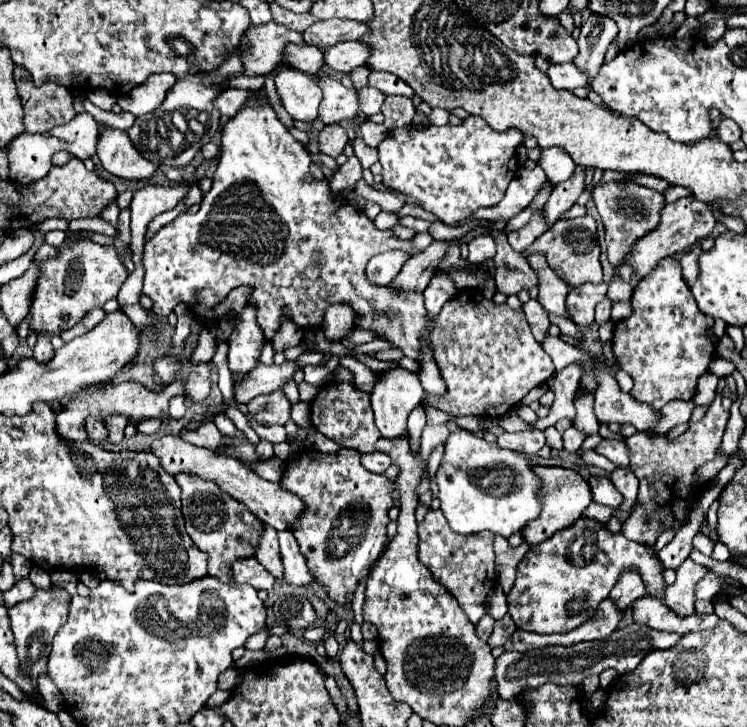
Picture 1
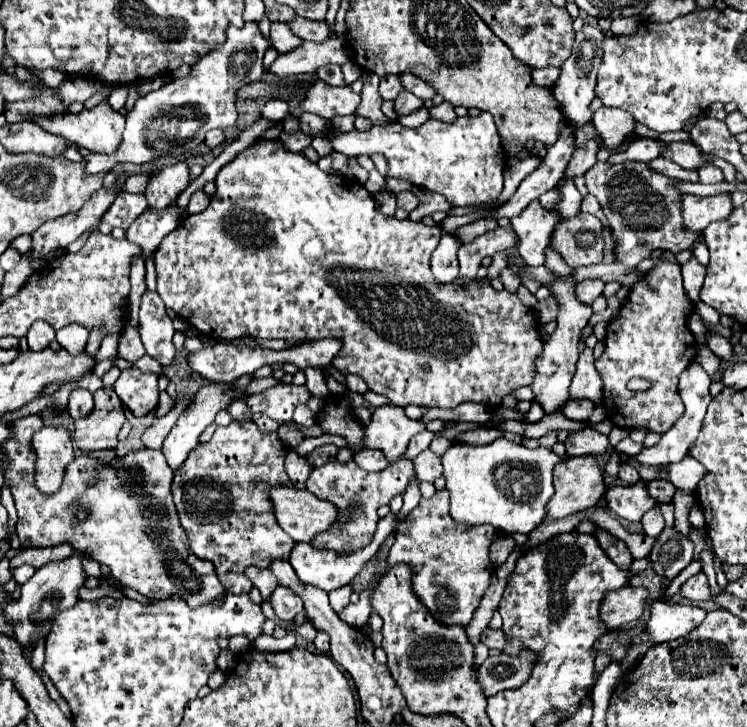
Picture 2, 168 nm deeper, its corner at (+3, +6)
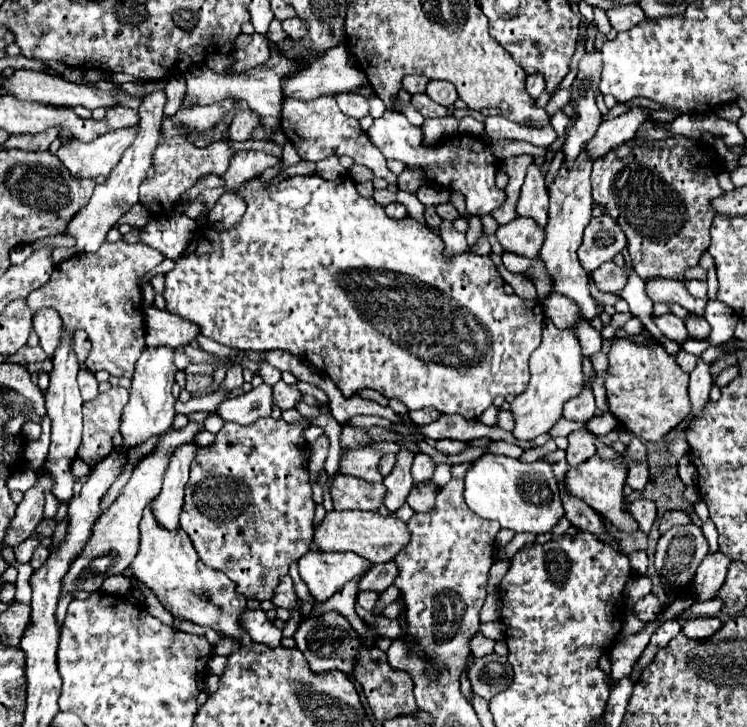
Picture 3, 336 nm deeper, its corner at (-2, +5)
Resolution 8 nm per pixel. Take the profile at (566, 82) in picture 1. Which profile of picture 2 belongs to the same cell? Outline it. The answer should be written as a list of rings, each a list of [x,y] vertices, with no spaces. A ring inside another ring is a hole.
[[[545,67],[545,69],[533,69],[533,81],[537,85],[543,85],[543,87],[551,87],[557,77],[559,77],[559,71],[557,67]]]

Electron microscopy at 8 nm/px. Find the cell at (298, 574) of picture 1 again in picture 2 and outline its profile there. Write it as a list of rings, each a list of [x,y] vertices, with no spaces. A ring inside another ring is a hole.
[[[387,515],[387,517],[381,517],[379,519],[379,525],[377,525],[377,531],[375,531],[375,537],[373,537],[373,543],[369,543],[369,547],[363,547],[361,551],[357,551],[357,555],[337,555],[333,551],[321,551],[321,549],[313,549],[309,543],[295,543],[293,545],[293,551],[289,555],[289,563],[291,567],[295,569],[297,577],[305,583],[305,585],[313,585],[313,587],[319,587],[323,591],[333,591],[337,587],[343,587],[347,585],[361,569],[363,565],[377,553],[377,549],[381,547],[381,543],[387,539],[389,533],[393,533],[393,529],[397,527],[399,519],[397,515]]]

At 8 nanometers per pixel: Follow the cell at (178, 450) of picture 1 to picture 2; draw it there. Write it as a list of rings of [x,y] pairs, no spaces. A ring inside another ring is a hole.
[[[289,485],[269,487],[269,501],[273,503],[273,513],[275,513],[275,519],[277,519],[279,527],[293,541],[309,543],[313,539],[313,535],[319,535],[321,531],[325,531],[329,527],[329,523],[333,523],[333,519],[337,519],[335,505],[329,503],[329,501],[317,499],[307,489],[295,489],[295,487],[289,487]]]

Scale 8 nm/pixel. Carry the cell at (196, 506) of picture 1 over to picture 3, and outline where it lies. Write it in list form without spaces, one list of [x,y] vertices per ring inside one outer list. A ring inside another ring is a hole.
[[[266,416],[266,418],[260,418],[256,420],[254,424],[250,426],[240,426],[240,424],[232,424],[232,422],[226,422],[222,426],[222,430],[216,434],[216,440],[212,446],[206,446],[206,448],[200,448],[196,458],[192,460],[190,464],[190,482],[186,486],[186,502],[184,502],[184,508],[182,508],[182,516],[180,516],[180,528],[190,536],[192,540],[192,546],[196,548],[200,560],[214,568],[214,570],[220,570],[224,572],[238,588],[238,592],[242,592],[246,598],[254,598],[254,600],[272,600],[274,598],[274,590],[280,582],[280,576],[282,574],[288,574],[288,568],[294,560],[302,558],[306,552],[308,552],[308,544],[312,542],[312,536],[314,536],[314,526],[312,526],[312,520],[314,520],[314,500],[312,500],[312,488],[310,488],[310,480],[308,480],[308,458],[310,458],[310,446],[304,438],[304,430],[310,428],[312,422],[310,418],[300,418],[298,422],[284,422],[282,418],[274,420],[272,416]]]

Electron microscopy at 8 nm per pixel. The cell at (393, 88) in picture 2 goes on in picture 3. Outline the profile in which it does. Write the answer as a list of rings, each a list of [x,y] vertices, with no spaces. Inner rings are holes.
[[[406,76],[402,82],[402,88],[408,90],[410,94],[418,94],[418,92],[422,94],[422,92],[426,92],[428,82],[430,82],[428,76]]]

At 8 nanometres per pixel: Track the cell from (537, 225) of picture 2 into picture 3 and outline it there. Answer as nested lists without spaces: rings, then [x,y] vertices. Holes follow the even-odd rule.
[[[536,164],[528,166],[526,180],[520,192],[518,200],[518,214],[534,218],[540,226],[546,226],[548,218],[548,196],[546,196],[546,184],[544,174]]]

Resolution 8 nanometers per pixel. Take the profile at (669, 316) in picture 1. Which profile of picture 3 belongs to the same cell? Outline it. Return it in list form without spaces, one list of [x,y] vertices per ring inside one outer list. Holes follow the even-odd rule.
[[[614,338],[608,358],[610,370],[606,376],[606,390],[610,412],[628,432],[640,440],[656,442],[690,414],[688,374],[662,346],[638,346],[634,342]]]

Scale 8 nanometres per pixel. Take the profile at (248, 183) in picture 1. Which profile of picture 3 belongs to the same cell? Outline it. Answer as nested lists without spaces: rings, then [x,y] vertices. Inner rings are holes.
[[[314,174],[292,176],[268,186],[272,190],[264,188],[264,184],[254,178],[242,186],[244,190],[240,194],[248,202],[242,222],[226,232],[218,232],[210,224],[198,228],[194,240],[190,242],[190,248],[184,252],[182,258],[176,260],[176,268],[166,274],[166,290],[162,294],[166,300],[166,312],[178,314],[180,318],[200,326],[200,334],[230,348],[252,352],[286,350],[328,374],[330,380],[340,388],[344,398],[352,398],[360,390],[370,388],[386,398],[396,398],[404,402],[410,410],[422,410],[432,406],[440,414],[460,414],[466,420],[476,420],[496,396],[518,396],[528,388],[528,358],[538,348],[542,336],[542,304],[538,300],[522,300],[516,294],[508,296],[504,292],[504,282],[488,256],[454,254],[446,258],[442,238],[436,236],[426,224],[420,224],[410,216],[402,220],[388,218],[384,206],[378,204],[374,198],[360,196],[356,192],[354,180],[350,180],[348,176],[340,176],[332,182],[326,182]]]

